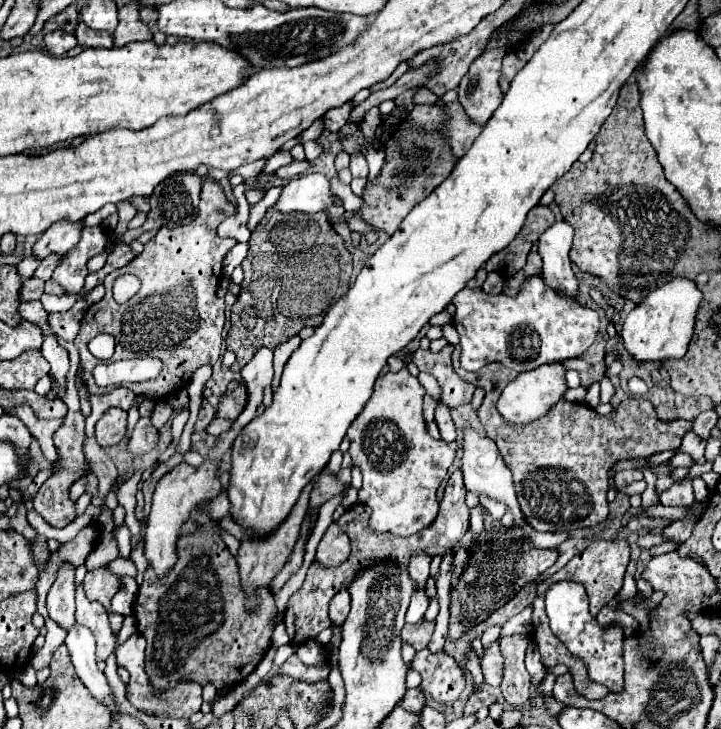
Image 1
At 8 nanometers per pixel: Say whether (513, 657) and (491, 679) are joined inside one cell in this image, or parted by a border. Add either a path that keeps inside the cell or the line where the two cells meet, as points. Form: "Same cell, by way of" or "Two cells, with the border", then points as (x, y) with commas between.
Two cells, with the border (499, 641), (499, 648), (503, 657), (503, 677), (502, 682), (499, 686)

